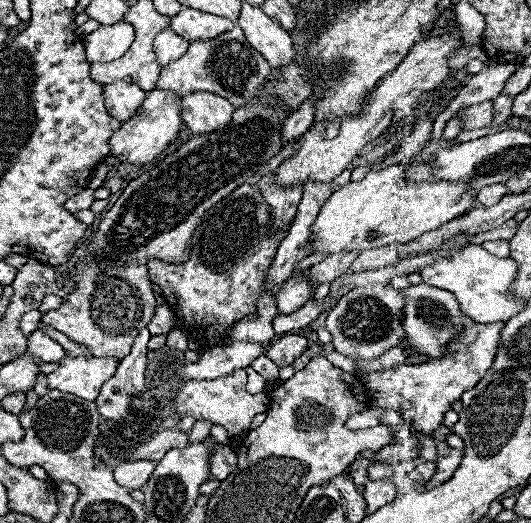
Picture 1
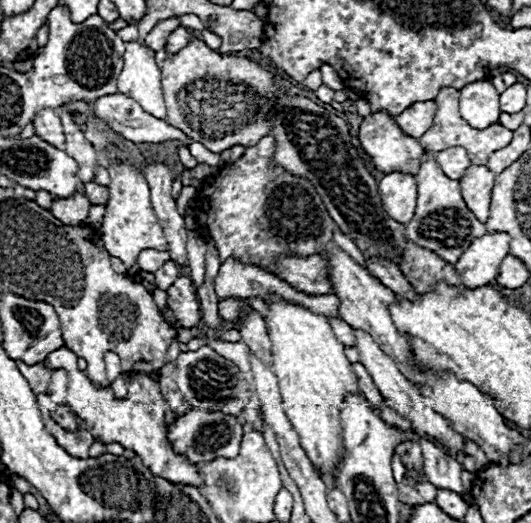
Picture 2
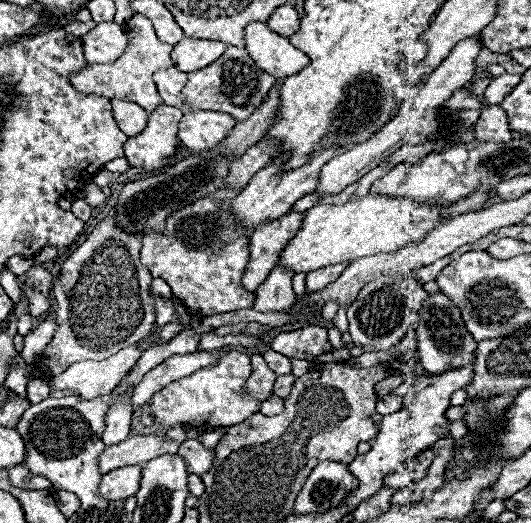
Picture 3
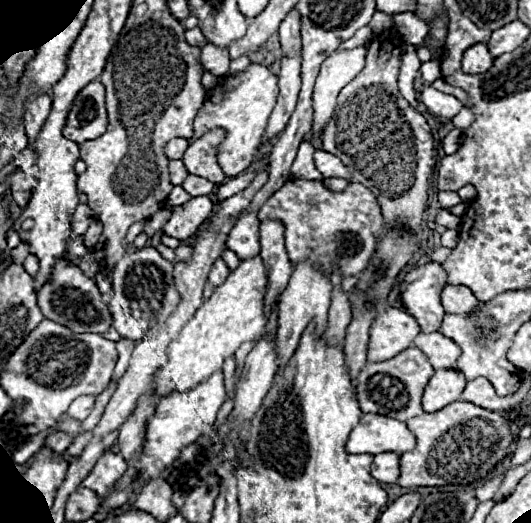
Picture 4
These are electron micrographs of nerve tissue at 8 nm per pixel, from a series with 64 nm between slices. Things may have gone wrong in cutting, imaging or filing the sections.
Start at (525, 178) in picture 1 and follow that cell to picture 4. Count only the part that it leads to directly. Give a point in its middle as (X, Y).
(84, 503)

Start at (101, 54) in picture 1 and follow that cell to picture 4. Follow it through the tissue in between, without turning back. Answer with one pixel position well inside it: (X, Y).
(526, 352)

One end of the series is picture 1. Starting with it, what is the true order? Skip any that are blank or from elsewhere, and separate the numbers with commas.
1, 2, 3, 4

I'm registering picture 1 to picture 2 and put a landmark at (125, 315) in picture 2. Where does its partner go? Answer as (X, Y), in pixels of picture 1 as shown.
(306, 407)

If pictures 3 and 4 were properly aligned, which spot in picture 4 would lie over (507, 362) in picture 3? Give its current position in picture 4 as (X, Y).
(10, 320)

